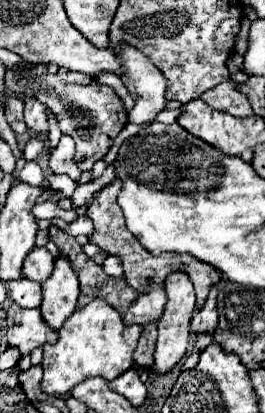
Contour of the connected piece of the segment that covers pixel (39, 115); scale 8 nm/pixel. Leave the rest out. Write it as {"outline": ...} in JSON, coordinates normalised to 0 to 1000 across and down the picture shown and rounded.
{"outline":[[[98,240],[91,245],[91,293],[106,303],[106,312],[151,332],[181,332],[189,312],[181,312],[181,278],[174,278],[174,259],[158,249],[136,249],[136,240]]]}

